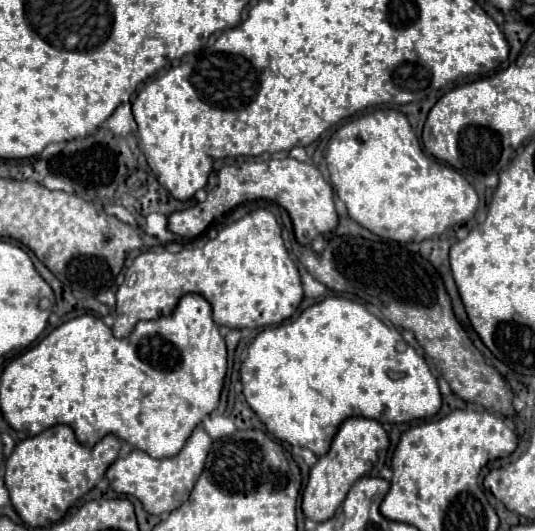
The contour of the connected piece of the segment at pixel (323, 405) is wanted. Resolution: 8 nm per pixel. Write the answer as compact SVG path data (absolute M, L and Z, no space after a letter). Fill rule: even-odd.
M326 296L322 302L306 308L296 320L266 328L254 338L240 368L244 398L268 432L292 446L308 448L316 456L326 454L338 426L346 418L364 416L392 424L430 418L442 404L436 378L432 376L426 360L414 348L408 346L406 352L398 352L398 340L402 340L400 332L386 326L363 304L342 296ZM388 372L400 372L402 378L392 380Z

